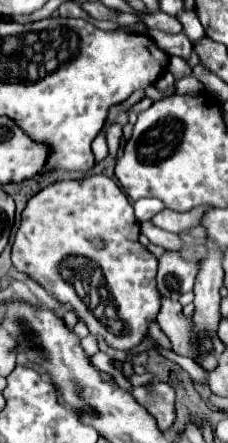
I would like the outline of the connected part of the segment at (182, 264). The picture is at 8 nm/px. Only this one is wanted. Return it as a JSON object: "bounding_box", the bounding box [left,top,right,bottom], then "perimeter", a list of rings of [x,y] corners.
{"bounding_box":[158,250,198,300],"perimeter":[[[166,250],[158,258],[158,290],[162,296],[168,296],[172,300],[178,300],[180,294],[192,290],[194,278],[198,274],[198,262],[184,260],[180,252]]]}

